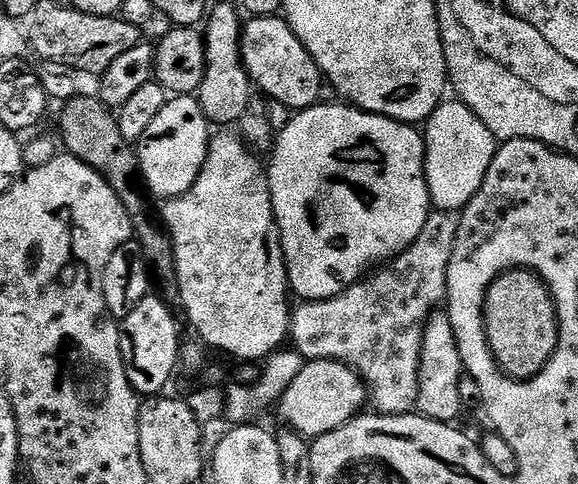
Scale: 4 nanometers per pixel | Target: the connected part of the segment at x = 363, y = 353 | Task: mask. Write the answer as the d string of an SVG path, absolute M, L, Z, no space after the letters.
M433 211L429 213L426 219L426 227L422 227L422 231L418 235L418 239L414 239L414 243L410 243L410 247L406 251L398 254L393 261L387 262L383 267L377 268L368 274L362 281L355 281L349 289L342 290L338 295L334 295L325 301L306 301L296 306L290 313L290 341L295 350L303 355L308 361L341 361L364 380L368 390L368 401L371 408L378 413L387 414L411 414L416 407L418 399L418 375L420 374L420 352L422 351L422 335L424 328L428 322L428 316L433 311L441 308L442 302L445 300L448 292L448 268L450 267L450 255L454 251L454 239L458 231L458 217L452 211Z

